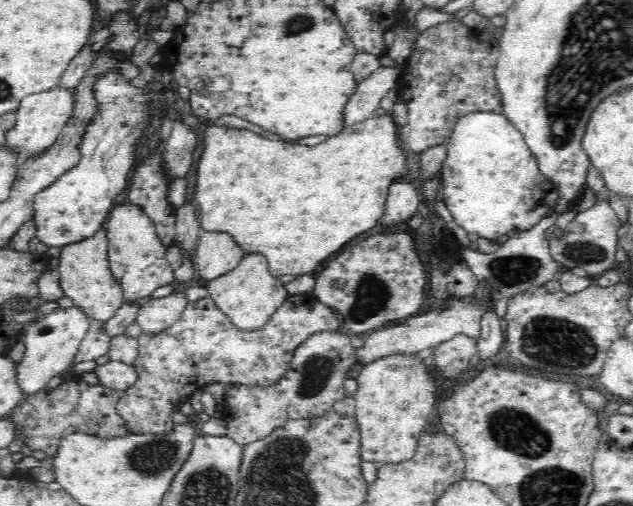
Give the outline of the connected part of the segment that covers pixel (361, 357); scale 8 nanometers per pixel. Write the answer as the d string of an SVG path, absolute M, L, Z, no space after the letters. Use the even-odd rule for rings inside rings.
M453 301L444 310L433 310L426 314L409 316L404 325L388 326L371 331L363 343L354 349L353 357L355 363L371 363L382 355L401 352L405 354L417 354L419 351L439 345L441 342L451 339L456 333L463 333L471 338L480 336L480 315L485 313L483 303L463 303Z

